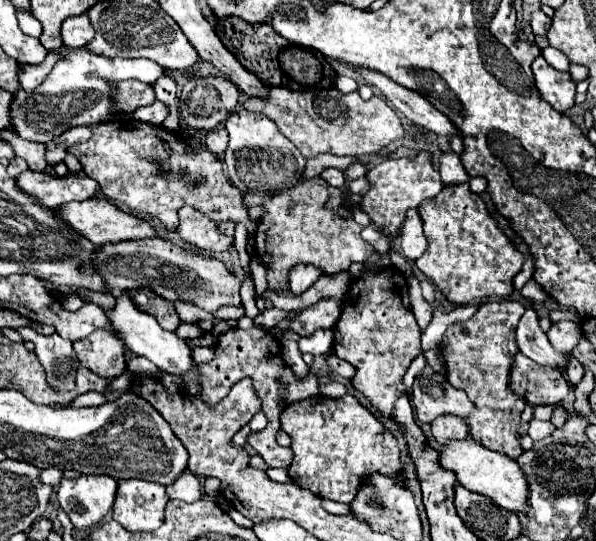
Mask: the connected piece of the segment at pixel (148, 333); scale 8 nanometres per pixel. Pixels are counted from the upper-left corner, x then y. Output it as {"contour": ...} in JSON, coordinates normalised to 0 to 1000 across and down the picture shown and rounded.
{"contour":[[[201,543],[198,547],[198,562],[188,577],[178,577],[178,584],[185,588],[188,603],[201,614],[201,628],[228,654],[228,658],[242,658],[252,669],[258,669],[272,688],[292,691],[292,695],[309,695],[319,691],[319,684],[326,680],[326,665],[322,665],[322,647],[315,640],[312,628],[302,628],[292,614],[279,614],[275,606],[268,606],[268,599],[248,584],[245,577],[235,577],[215,543]]]}

